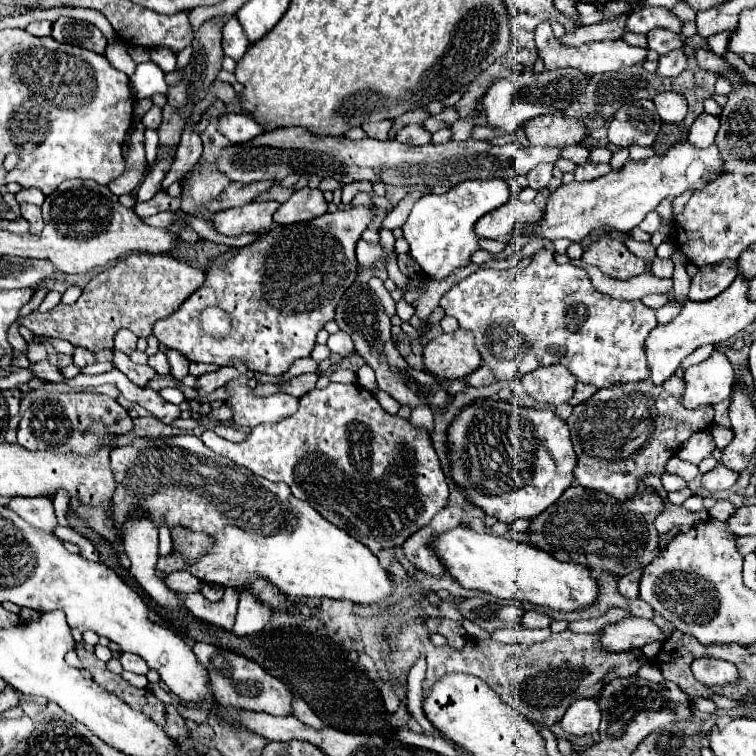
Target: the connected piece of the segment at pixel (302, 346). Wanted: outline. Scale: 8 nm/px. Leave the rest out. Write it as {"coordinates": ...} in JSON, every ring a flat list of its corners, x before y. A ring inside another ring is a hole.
{"coordinates":[[355,206,351,210,337,210,333,214,323,214,309,222,299,222,293,226,277,226,275,230,261,234,249,246,237,248,219,256,211,268,207,270,207,282,197,294,185,300,177,314,163,318,153,328,153,334,165,348,179,350,189,362,203,364,219,364,227,366,231,358,241,358,249,370,263,372,271,376,281,376,289,370,289,366,299,360,311,356,311,350,317,340,317,332,335,316,335,308,345,294,345,290,353,284,357,276,357,260,355,246,361,240,361,232,369,226,375,216,377,206],[207,306,219,306,231,316,231,334,225,340,205,338,197,328,197,314]]}

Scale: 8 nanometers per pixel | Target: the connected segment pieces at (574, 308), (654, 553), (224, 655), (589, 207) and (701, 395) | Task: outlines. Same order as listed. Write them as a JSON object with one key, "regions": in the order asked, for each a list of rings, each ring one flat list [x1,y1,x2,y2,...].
{"regions":[[[543,248,533,254,533,262,521,270,489,270,483,268,469,278,455,284,443,298,441,308,447,316,455,316,461,328,473,330,477,348,499,380,515,380,525,372,531,372,545,364,563,364,571,374,595,388,609,388,623,382,641,382,649,378,649,366,645,356,645,340,649,330,657,326,655,312,643,302,615,300,601,294,591,284,585,270,571,264,555,264,553,250]],[[575,484,575,486,569,486,551,508,547,508,545,512,541,512,537,518,531,520,527,540,533,542,537,548,549,552,557,560,577,562,577,564,583,564,585,568,601,568,609,572,611,576,621,578,633,570,639,570,651,564,653,558,659,556,659,550,661,550,659,534,653,522,661,514,661,510,663,510,663,500,657,494,653,494,649,488,645,488,643,492,637,492,629,500,617,500,601,490,589,490]],[[201,642,193,646,193,652,197,656,197,662,207,670,213,696,217,698,217,702,221,702,221,706,235,706,235,708,267,712,275,716,291,714,291,700,293,700,291,692,287,690,285,684,281,684,281,680,267,674,257,662]],[[677,142,665,154,647,160,627,160,625,166,615,172,595,178,591,182,561,184,549,198,545,208,545,220,533,226,545,240,567,238,581,242,587,234,601,226,611,226,619,232,631,232,639,222,653,212,665,198,681,196,687,190,703,190,709,182,717,180,723,172,723,158,717,144,709,148,695,148,691,142]],[[713,352,705,362,697,366,689,366,683,376,687,384,683,394,683,406,715,406,727,400,733,386,733,378,729,378,729,368,733,368,731,362,719,352]]]}

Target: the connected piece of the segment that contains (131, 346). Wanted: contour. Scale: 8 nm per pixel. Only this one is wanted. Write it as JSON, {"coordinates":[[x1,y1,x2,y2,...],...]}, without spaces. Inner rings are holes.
{"coordinates":[[119,330,115,334,115,350,121,350,125,354,131,354,137,346,137,336,133,336,131,330]]}

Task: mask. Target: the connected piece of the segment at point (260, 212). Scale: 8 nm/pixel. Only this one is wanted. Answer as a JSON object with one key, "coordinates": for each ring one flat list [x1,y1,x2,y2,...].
{"coordinates":[[251,202,239,208,229,208,217,214,217,230,225,236,239,236,247,232,265,232,273,224,273,214,281,204,271,202]]}

